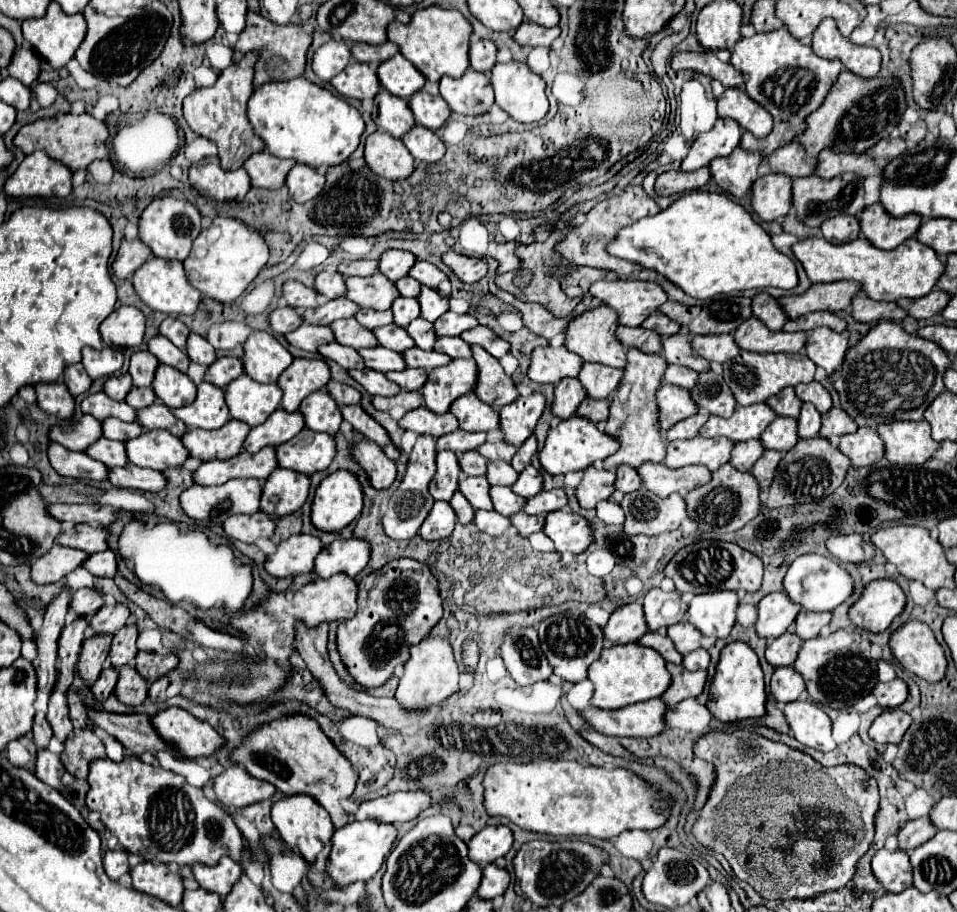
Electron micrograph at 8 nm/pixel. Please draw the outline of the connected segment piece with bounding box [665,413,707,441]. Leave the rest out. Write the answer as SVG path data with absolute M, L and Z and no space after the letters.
M697 413L689 419L683 419L679 423L675 423L671 429L667 429L665 437L667 441L675 441L675 439L691 439L699 433L699 429L703 427L703 423L707 421L707 413Z

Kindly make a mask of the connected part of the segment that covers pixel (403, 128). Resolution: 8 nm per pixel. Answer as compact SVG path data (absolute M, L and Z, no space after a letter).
M381 89L379 95L375 97L375 103L377 103L375 123L379 131L385 131L395 139L401 139L415 125L415 119L405 99L395 97L389 91Z

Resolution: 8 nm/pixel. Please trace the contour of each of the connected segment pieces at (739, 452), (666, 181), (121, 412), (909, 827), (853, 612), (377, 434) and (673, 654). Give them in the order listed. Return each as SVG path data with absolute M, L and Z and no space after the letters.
M759 439L735 443L729 463L735 465L739 471L751 471L751 467L759 459L759 455L763 455L763 451L765 451L765 447L763 447L763 443L759 443Z
M701 167L697 171L685 173L685 171L667 171L659 175L655 183L657 195L675 195L675 193L687 193L701 189L705 183L709 183L711 171L709 167Z
M99 391L95 395L87 395L81 403L81 409L83 409L83 413L89 413L99 421L109 419L109 417L117 417L121 421L137 421L137 411L131 405L113 401L103 391Z
M919 817L919 819L907 821L901 827L901 831L897 833L897 837L899 837L899 849L903 849L905 853L911 853L913 849L917 849L925 841L929 841L935 833L937 833L937 829L931 825L929 817Z
M875 579L865 585L861 597L849 607L849 619L853 625L881 633L903 611L905 595L901 587L891 579Z
M349 405L349 407L341 407L343 419L349 421L359 433L363 433L367 439L375 441L393 461L397 461L401 457L399 447L391 441L389 433L385 431L385 427L381 427L361 405Z
M647 631L647 633L645 633L637 643L639 643L639 645L645 645L645 647L655 649L655 651L665 659L665 661L671 661L671 663L675 663L675 665L681 665L681 661L683 661L683 655L675 649L673 641L671 641L669 637L659 635L659 633Z

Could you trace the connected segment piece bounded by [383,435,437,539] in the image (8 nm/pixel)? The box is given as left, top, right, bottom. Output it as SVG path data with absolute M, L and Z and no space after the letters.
M419 435L411 455L409 455L409 463L407 463L407 473L399 485L399 489L391 495L387 511L383 515L383 529L391 539L411 539L415 537L415 533L419 531L421 523L425 521L425 517L429 515L435 499L431 499L429 495L429 483L431 483L431 475L435 475L435 449L437 437L433 435Z

